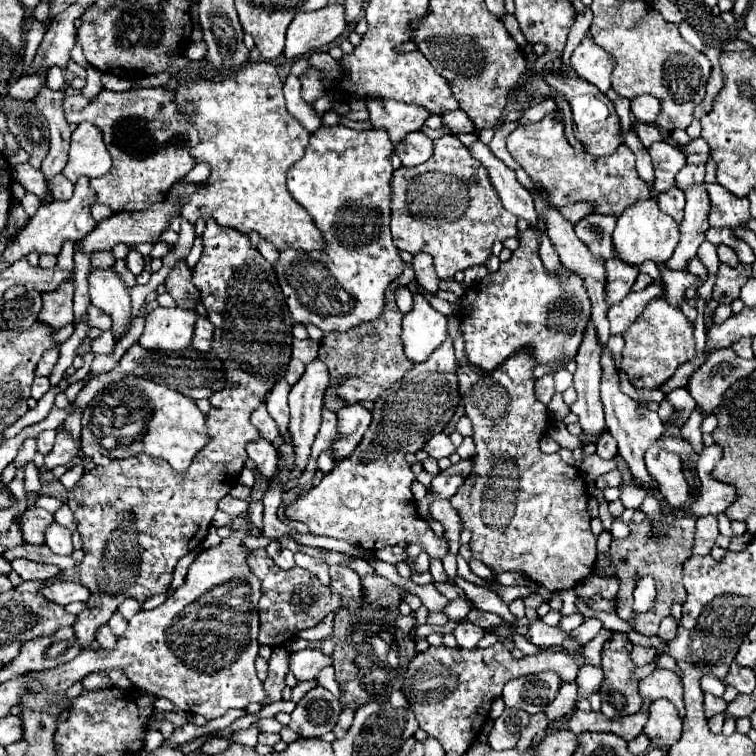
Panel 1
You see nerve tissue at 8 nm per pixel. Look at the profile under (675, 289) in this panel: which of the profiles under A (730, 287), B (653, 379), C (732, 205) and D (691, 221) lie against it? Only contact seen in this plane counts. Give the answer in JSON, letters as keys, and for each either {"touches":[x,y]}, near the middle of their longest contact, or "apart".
{"A":"apart","B":{"touches":[669,303]},"C":"apart","D":{"touches":[672,270]}}

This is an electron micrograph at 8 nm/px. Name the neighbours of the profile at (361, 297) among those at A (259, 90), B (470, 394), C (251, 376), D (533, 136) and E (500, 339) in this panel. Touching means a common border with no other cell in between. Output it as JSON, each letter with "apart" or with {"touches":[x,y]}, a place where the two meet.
{"A":{"touches":[303,208]},"B":"apart","C":{"touches":[283,295]},"D":"apart","E":"apart"}

